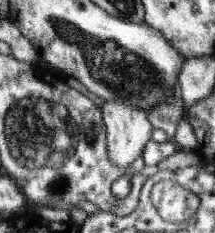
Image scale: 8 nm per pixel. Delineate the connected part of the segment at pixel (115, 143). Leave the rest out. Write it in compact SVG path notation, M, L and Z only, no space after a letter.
M106 101L101 108L108 157L118 167L130 166L150 141L153 127L147 112L122 101Z

